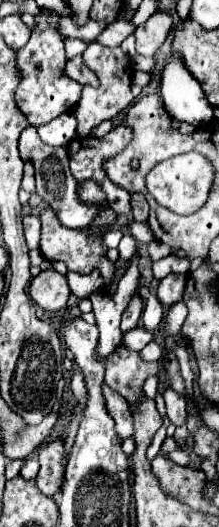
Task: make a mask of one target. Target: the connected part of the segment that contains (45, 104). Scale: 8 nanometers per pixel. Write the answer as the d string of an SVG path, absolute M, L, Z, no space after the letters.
M37 17L37 29L33 31L29 43L17 51L17 65L21 67L21 87L17 89L17 103L21 111L25 111L25 117L33 125L45 125L57 115L71 111L71 107L77 105L77 99L81 99L81 83L65 77L65 49L63 49L63 37L55 31L57 17Z

